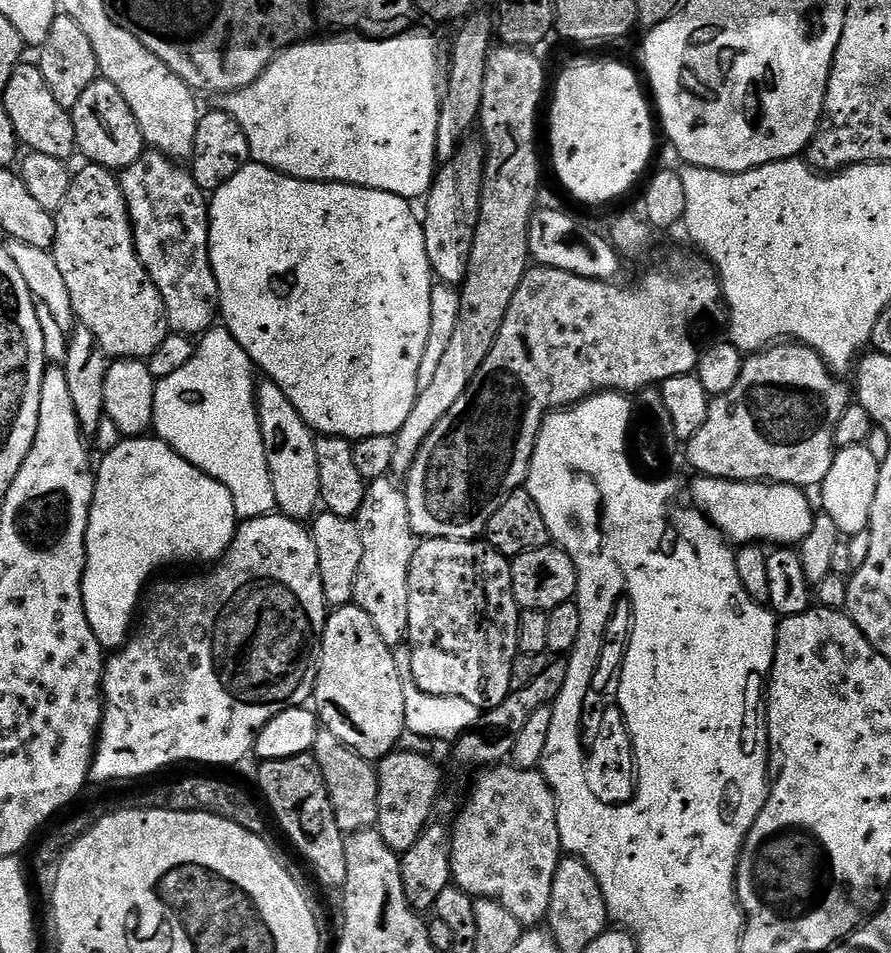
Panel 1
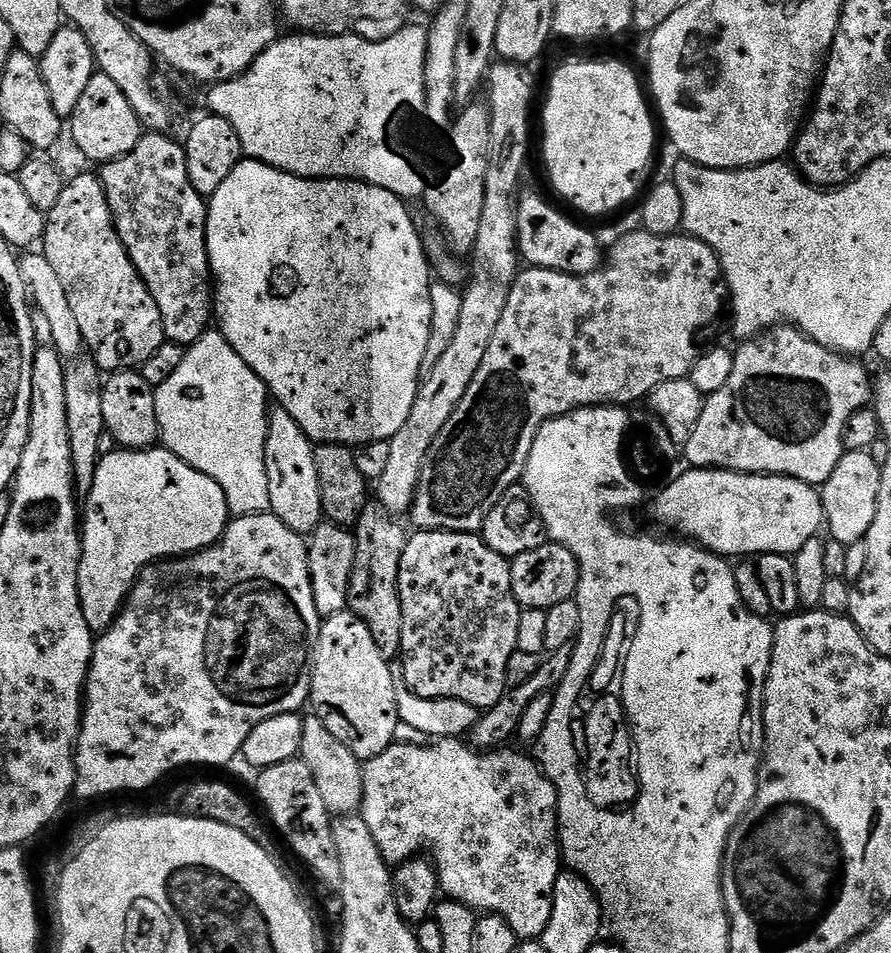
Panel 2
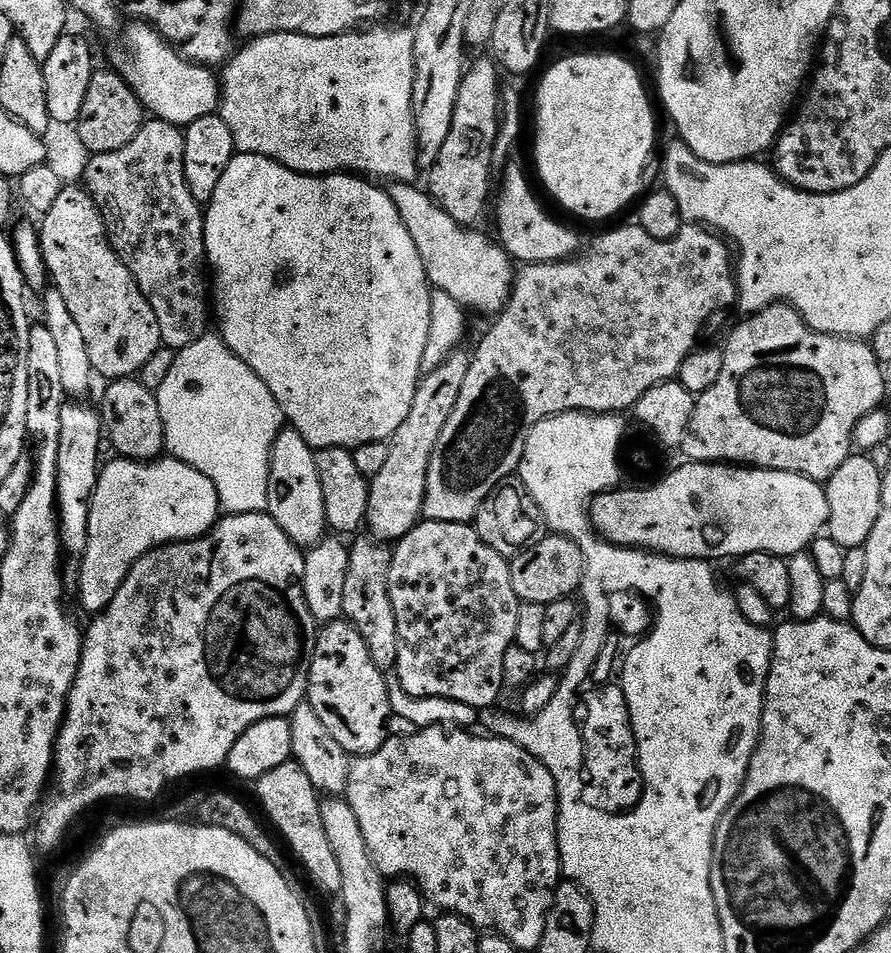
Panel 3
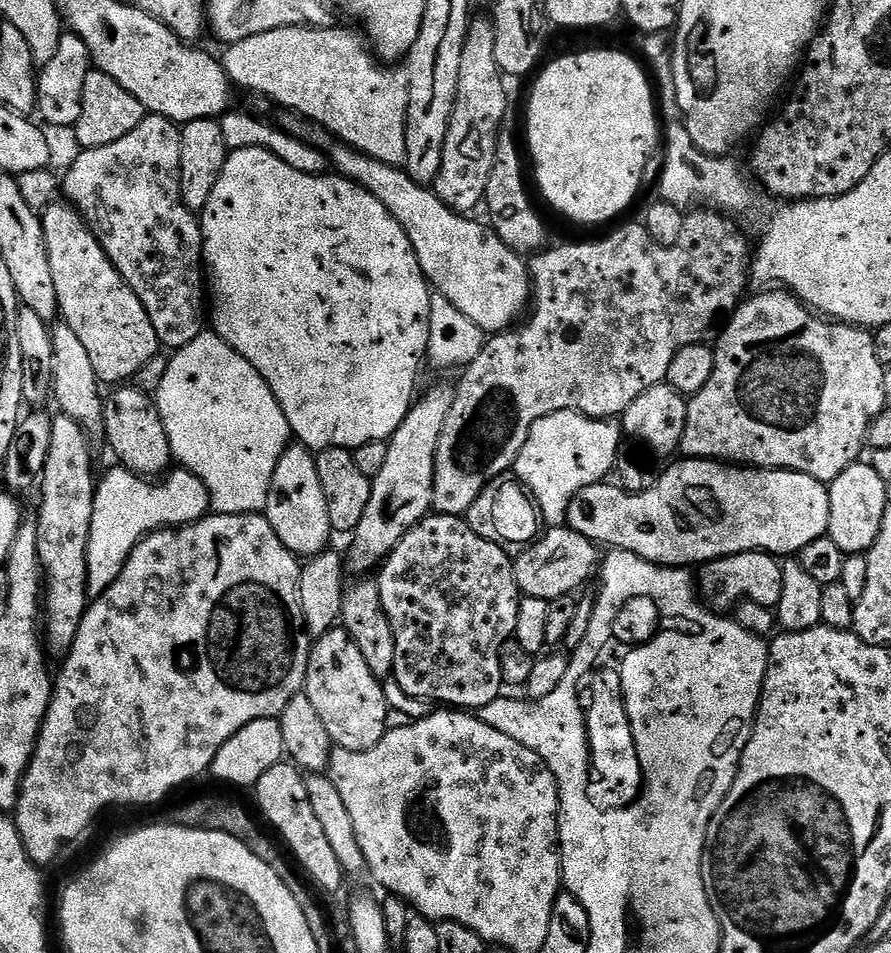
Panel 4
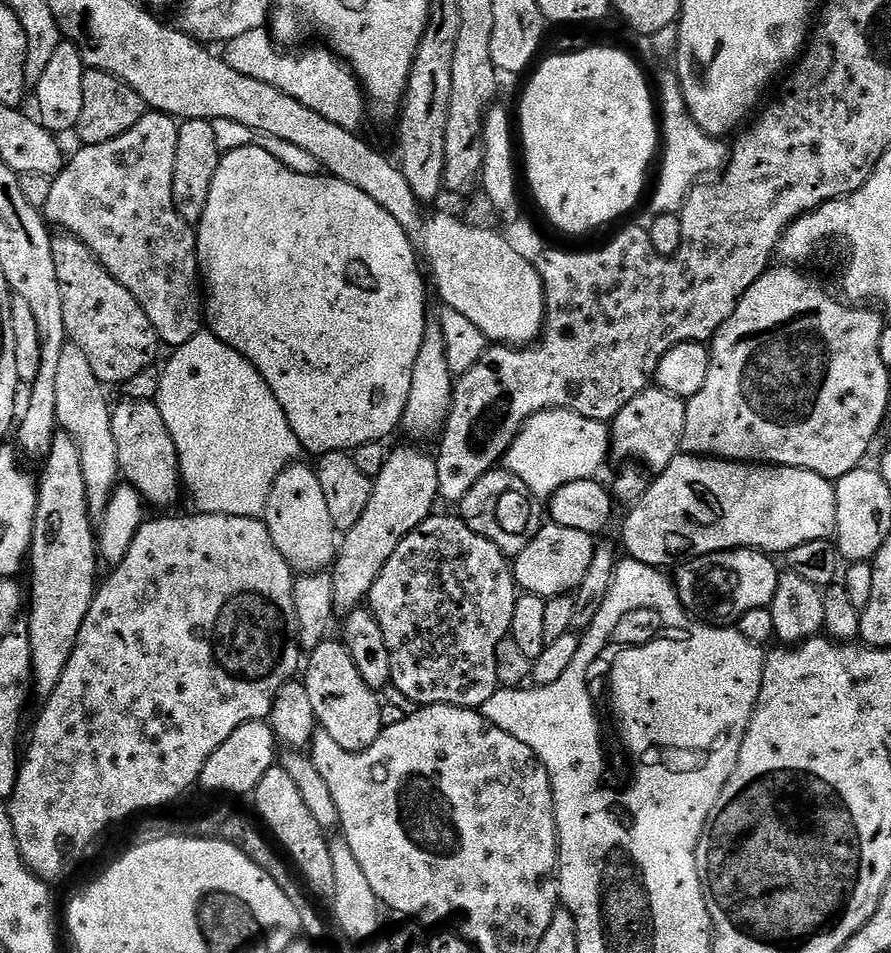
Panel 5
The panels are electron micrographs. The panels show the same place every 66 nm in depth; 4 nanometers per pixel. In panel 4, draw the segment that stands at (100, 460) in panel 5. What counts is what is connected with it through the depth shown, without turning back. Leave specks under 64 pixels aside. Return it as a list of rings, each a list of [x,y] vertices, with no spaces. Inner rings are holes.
[[[56,322],[51,325],[52,345],[54,346],[54,370],[52,371],[52,391],[54,393],[54,401],[61,413],[70,418],[74,418],[74,422],[78,422],[78,426],[82,426],[89,437],[98,438],[104,436],[104,402],[105,397],[100,396],[102,385],[100,380],[94,374],[94,365],[90,362],[90,357],[86,355],[86,350],[82,347],[82,342],[78,339],[78,334],[74,334],[74,330],[70,330],[70,326],[63,322]]]

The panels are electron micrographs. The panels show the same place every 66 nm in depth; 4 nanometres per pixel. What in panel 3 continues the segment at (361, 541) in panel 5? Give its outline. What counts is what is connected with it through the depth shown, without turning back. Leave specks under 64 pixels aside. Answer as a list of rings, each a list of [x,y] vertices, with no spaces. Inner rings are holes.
[[[457,350],[450,353],[446,362],[438,366],[438,370],[427,373],[416,388],[414,406],[410,406],[406,422],[402,422],[392,439],[387,441],[390,454],[384,463],[382,474],[370,481],[368,490],[366,528],[375,539],[395,542],[404,537],[415,524],[420,523],[430,458],[434,454],[438,434],[442,434],[442,426],[446,426],[446,418],[450,418],[454,410],[454,402],[458,402],[458,394],[462,394],[462,382],[466,382],[471,361],[472,357],[467,351],[464,353],[464,350]]]

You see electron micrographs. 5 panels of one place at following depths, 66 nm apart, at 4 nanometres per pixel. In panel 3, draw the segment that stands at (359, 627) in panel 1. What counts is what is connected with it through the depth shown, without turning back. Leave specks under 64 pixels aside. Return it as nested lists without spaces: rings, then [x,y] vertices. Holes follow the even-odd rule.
[[[343,618],[319,629],[310,662],[306,702],[314,706],[314,714],[322,718],[334,742],[353,757],[377,752],[389,739],[387,722],[393,712],[384,672],[374,666],[370,650],[366,650],[366,642],[362,642],[362,634]]]

